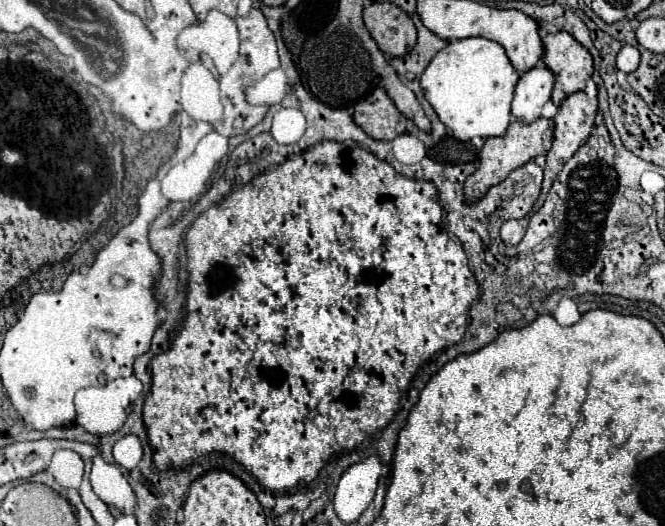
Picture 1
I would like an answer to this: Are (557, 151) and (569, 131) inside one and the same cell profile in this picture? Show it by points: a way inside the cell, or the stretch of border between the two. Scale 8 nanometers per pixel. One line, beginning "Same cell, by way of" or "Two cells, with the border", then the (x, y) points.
Same cell, by way of (565, 142)

